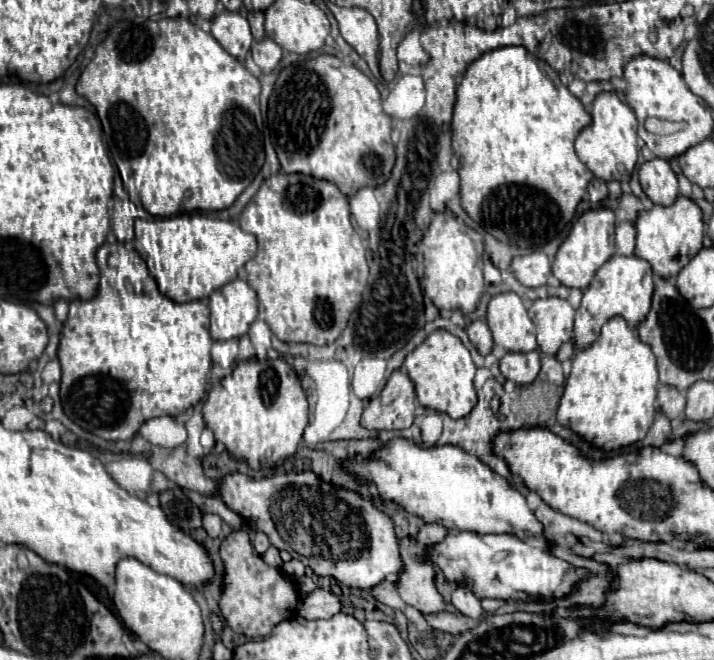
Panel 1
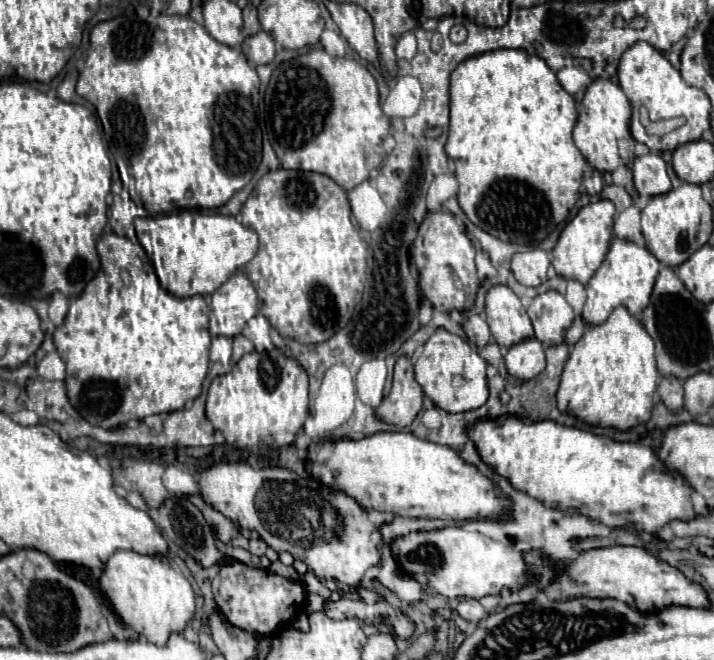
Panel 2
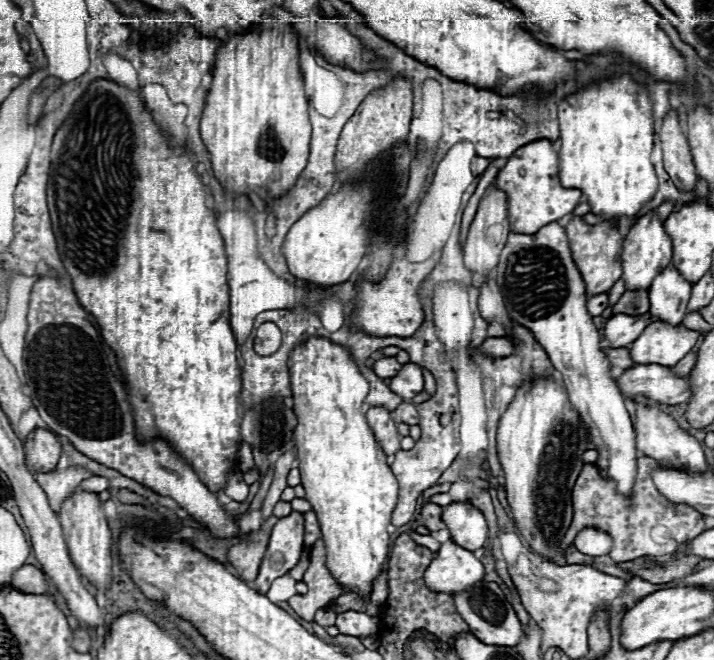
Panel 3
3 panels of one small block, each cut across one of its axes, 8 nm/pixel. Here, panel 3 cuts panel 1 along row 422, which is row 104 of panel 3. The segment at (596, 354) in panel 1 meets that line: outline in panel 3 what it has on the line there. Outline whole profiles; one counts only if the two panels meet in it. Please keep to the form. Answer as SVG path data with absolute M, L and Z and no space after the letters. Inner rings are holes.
M630 76L600 80L562 100L558 116L562 142L558 152L560 184L580 190L592 214L602 216L602 220L634 220L658 190L658 178L650 162L654 130L646 88L638 86Z

